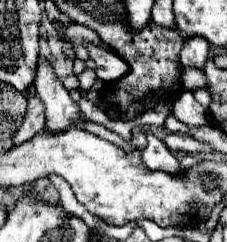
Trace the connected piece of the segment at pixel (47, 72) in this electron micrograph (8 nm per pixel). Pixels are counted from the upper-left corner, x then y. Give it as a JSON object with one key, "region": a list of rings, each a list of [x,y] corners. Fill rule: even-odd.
{"region":[[[45,60],[39,62],[35,88],[47,108],[45,110],[45,116],[47,116],[45,130],[47,132],[53,132],[53,134],[65,132],[67,124],[73,124],[73,122],[79,124],[79,118],[73,116],[73,110],[79,112],[79,106],[73,104],[73,100],[67,96],[67,90],[63,88],[61,80],[53,74],[53,68]]]}

